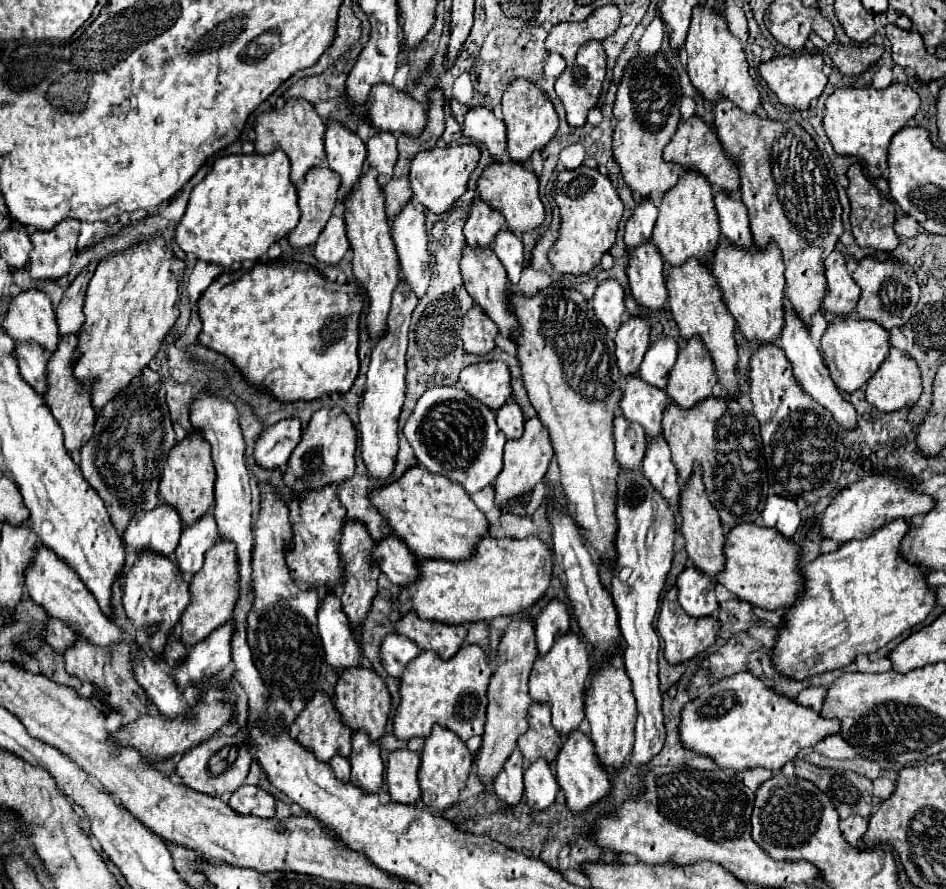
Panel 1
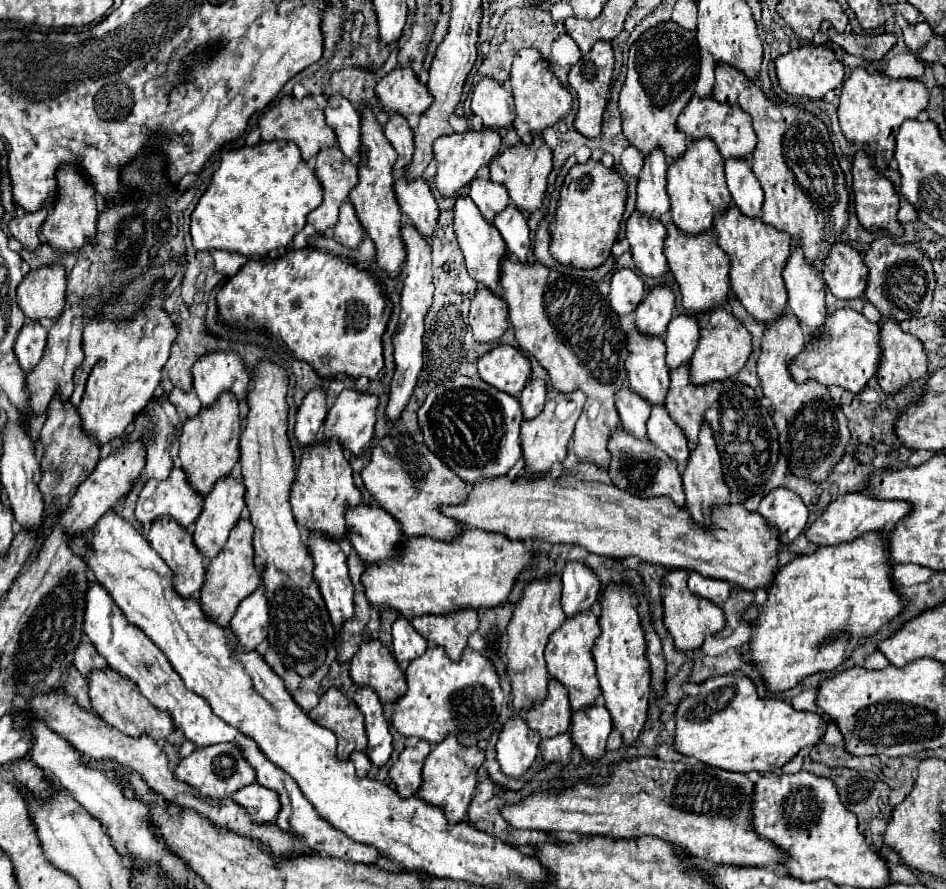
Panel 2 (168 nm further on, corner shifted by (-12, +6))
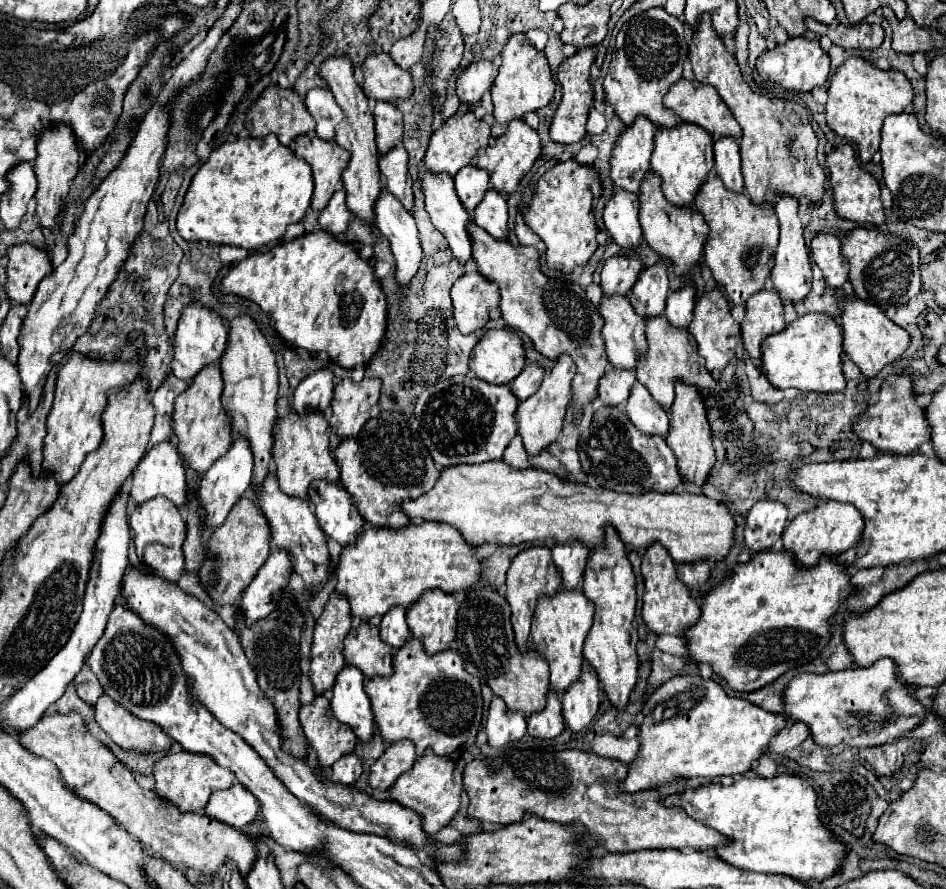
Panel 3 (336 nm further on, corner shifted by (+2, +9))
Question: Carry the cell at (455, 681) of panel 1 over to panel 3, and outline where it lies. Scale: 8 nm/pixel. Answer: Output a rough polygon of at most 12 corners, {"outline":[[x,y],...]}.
{"outline":[[408,639],[366,693],[386,743],[450,755],[482,723],[480,679]]}

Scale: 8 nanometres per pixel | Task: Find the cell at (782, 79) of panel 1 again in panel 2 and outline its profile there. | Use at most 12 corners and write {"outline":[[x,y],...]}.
{"outline":[[800,46],[776,58],[792,96],[824,98],[844,80],[830,46]]}

